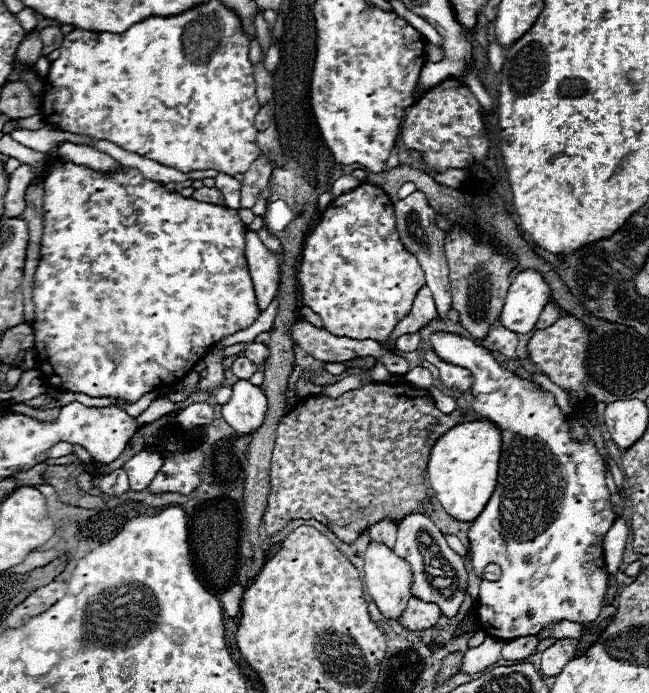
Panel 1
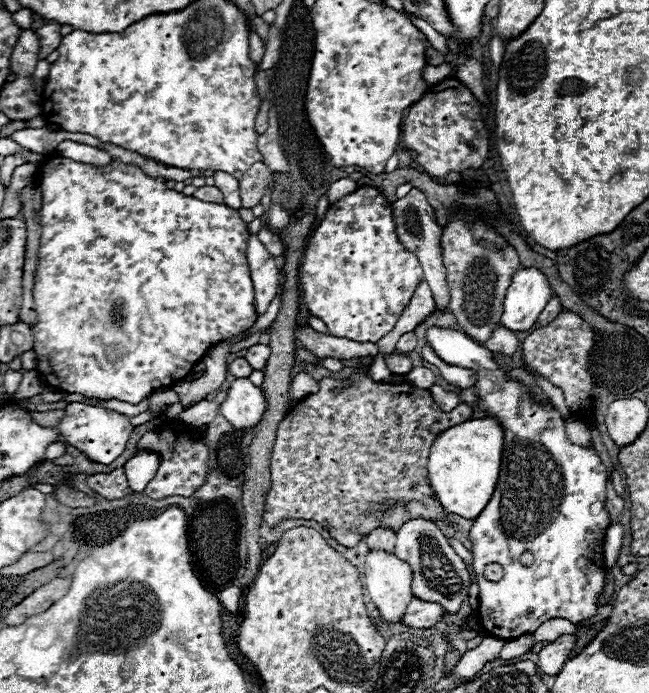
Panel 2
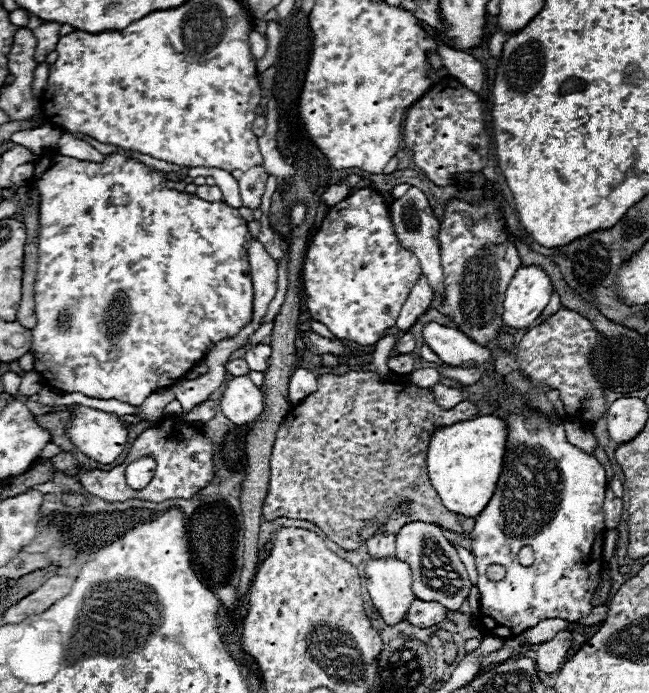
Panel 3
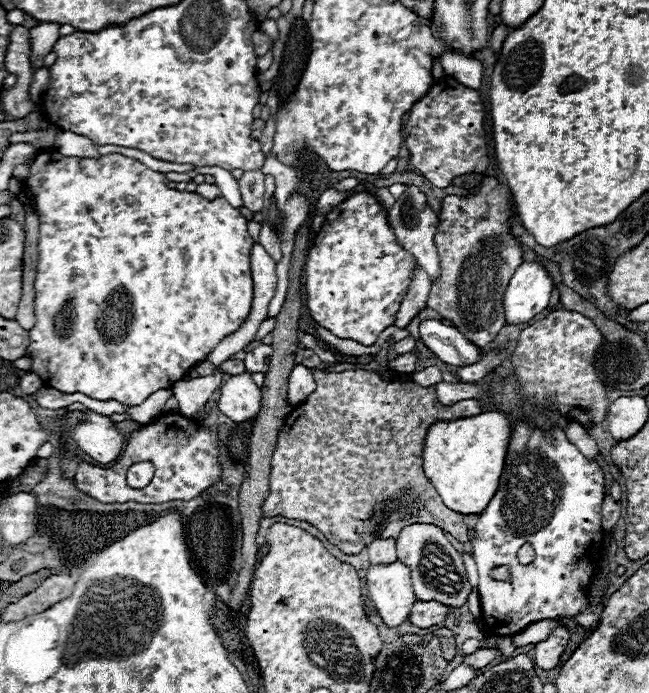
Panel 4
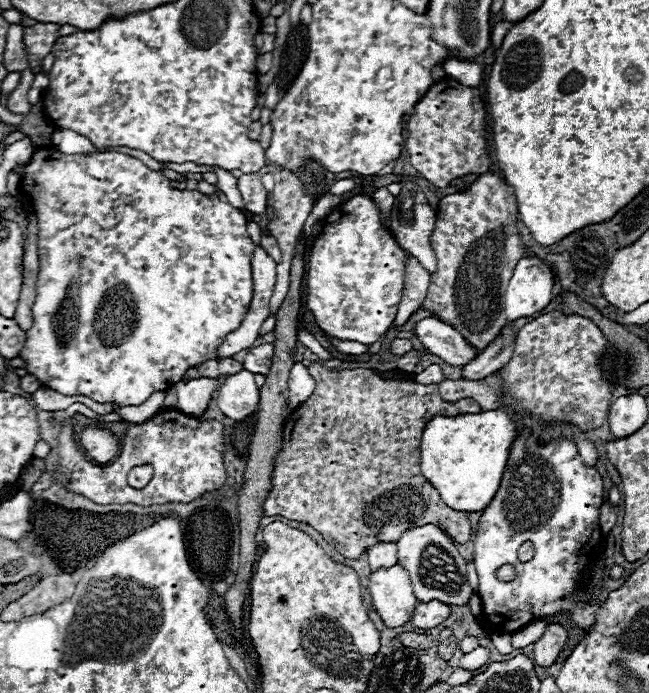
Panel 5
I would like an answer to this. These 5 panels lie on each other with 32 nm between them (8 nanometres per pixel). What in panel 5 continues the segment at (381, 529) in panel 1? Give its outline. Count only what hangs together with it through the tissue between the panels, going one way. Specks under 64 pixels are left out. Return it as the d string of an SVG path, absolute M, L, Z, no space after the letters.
M376 542L368 548L370 568L388 568L396 564L396 544L394 542Z

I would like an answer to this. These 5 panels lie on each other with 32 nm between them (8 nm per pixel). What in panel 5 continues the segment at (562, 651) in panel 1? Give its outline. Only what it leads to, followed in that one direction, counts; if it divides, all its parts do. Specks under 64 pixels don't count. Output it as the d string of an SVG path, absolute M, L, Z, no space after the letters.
M552 624L546 634L534 642L534 664L536 666L552 666L558 660L564 644L568 640L568 632L560 624Z

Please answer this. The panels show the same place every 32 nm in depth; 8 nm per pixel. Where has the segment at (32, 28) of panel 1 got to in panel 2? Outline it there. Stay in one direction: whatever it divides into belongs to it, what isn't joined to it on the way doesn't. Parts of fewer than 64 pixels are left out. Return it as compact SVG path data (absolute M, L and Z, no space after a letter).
M22 8L22 10L14 12L12 18L14 18L14 22L16 22L18 26L22 26L24 30L30 30L30 28L32 28L32 22L34 22L34 20L32 20L32 10Z

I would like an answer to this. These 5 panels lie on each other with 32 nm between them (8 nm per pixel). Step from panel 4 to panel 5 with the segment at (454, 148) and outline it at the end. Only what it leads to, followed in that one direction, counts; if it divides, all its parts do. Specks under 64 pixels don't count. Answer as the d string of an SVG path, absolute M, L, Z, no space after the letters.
M444 76L432 84L426 96L414 106L414 114L406 124L406 150L410 164L436 188L446 188L454 178L464 174L484 174L490 168L488 142L486 142L488 112L480 98L478 88L468 88Z

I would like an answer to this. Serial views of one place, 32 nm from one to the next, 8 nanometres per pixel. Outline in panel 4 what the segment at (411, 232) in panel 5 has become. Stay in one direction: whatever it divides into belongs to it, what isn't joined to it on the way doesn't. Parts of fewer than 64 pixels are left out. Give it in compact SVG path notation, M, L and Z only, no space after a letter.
M408 186L406 192L388 210L388 220L390 220L390 226L394 228L398 244L404 250L408 250L410 254L414 254L414 258L418 260L418 264L428 274L430 282L434 282L436 278L440 278L440 258L438 258L436 244L434 244L434 234L438 230L438 216L428 206L426 196L416 186Z

